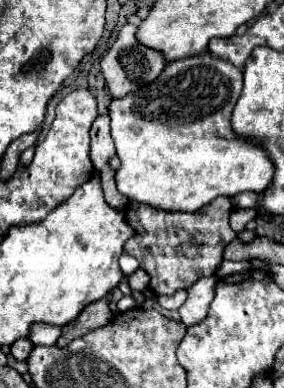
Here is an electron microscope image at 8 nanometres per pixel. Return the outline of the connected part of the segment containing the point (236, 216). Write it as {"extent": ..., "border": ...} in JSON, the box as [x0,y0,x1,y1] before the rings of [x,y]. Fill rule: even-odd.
{"extent":[231,207,257,233],"border":[[[235,207],[231,211],[231,227],[239,233],[239,231],[245,229],[245,225],[251,219],[255,219],[255,215],[257,215],[257,209],[239,209],[239,207]]]}

